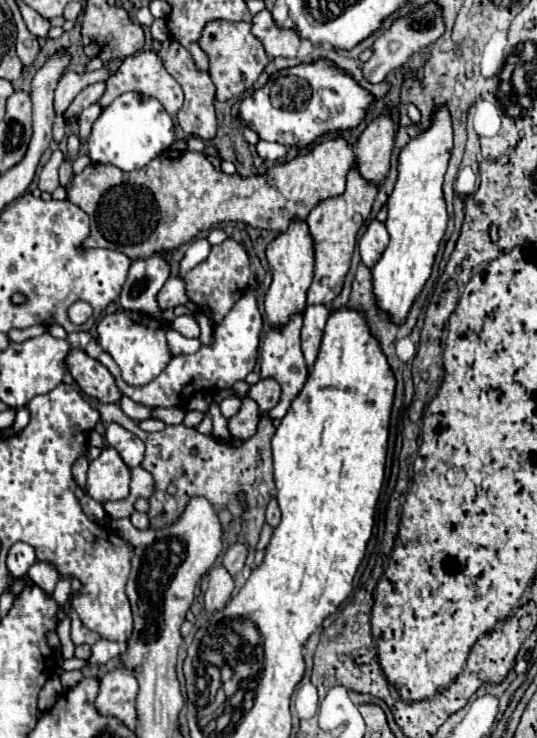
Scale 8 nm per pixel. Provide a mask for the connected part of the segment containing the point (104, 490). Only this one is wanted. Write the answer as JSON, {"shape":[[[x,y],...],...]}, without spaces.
{"shape":[[[106,446],[102,454],[90,462],[88,468],[88,494],[100,502],[112,502],[122,500],[128,496],[128,484],[130,484],[130,468],[122,464],[122,458],[114,448]]]}

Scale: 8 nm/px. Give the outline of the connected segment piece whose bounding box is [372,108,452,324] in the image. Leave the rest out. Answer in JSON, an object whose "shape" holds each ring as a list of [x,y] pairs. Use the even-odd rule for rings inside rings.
{"shape":[[[440,108],[432,126],[412,138],[398,158],[398,182],[388,200],[386,228],[390,234],[388,248],[372,268],[372,294],[376,306],[390,322],[404,324],[416,296],[430,278],[438,244],[446,232],[446,204],[442,196],[442,180],[452,150],[452,124],[448,108]]]}

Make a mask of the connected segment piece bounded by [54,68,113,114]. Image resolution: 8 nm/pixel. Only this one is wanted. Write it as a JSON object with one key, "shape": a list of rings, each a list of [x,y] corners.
{"shape":[[[106,68],[92,72],[72,72],[72,70],[66,70],[58,82],[58,88],[56,88],[56,98],[54,98],[54,110],[58,114],[62,114],[70,104],[72,100],[76,98],[76,94],[94,84],[94,82],[106,81],[113,73],[109,72]]]}

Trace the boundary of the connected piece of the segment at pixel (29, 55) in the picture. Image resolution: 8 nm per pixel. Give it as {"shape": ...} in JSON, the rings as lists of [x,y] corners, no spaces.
{"shape":[[[16,12],[16,26],[18,26],[18,40],[16,40],[16,52],[18,52],[18,58],[22,60],[24,66],[30,66],[34,62],[34,58],[38,56],[38,40],[36,36],[26,28],[22,16]]]}

